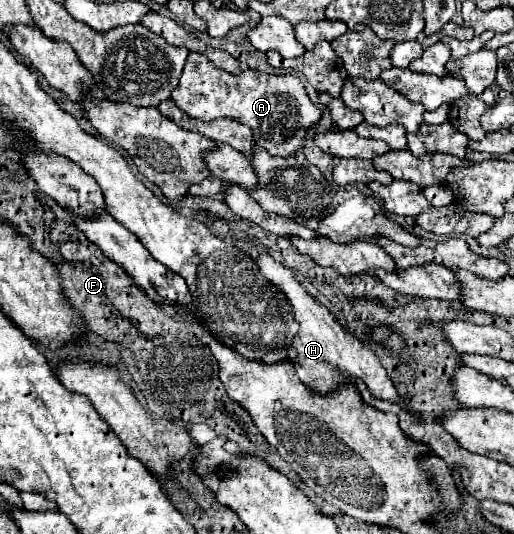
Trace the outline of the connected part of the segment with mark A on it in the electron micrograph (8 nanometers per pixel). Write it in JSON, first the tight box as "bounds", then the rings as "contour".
{"bounds":[172,52,322,156],"contour":[[[198,52],[188,54],[180,82],[172,92],[172,100],[188,116],[198,118],[198,120],[214,120],[214,118],[228,116],[228,118],[234,118],[234,120],[246,124],[254,132],[254,142],[258,146],[266,148],[272,156],[290,156],[290,154],[296,154],[298,150],[302,150],[306,128],[316,124],[322,116],[322,112],[310,102],[300,78],[296,78],[292,74],[264,74],[256,68],[246,68],[246,70],[240,70],[240,74],[230,74],[226,70],[212,66],[212,62],[208,62],[208,58],[204,58]]]}

